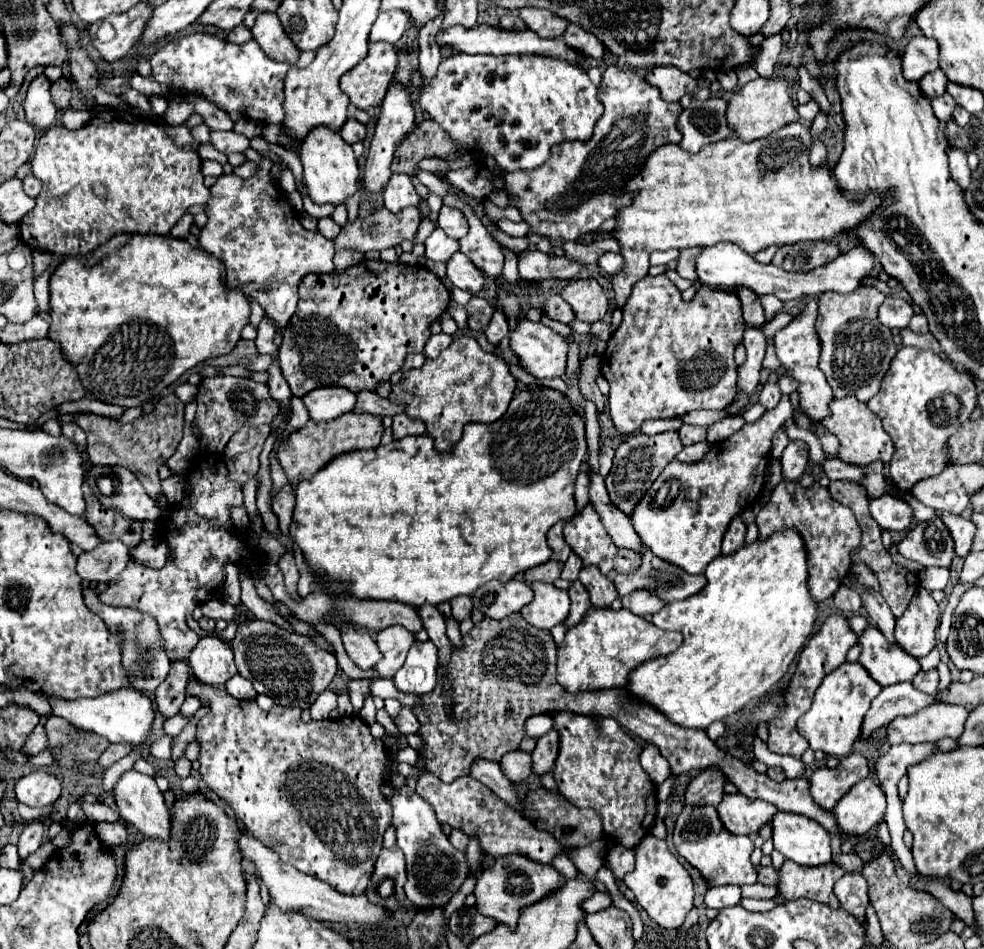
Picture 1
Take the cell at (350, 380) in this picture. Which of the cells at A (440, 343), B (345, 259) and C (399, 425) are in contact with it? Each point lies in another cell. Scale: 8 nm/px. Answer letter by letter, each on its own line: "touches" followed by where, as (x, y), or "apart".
A: touches (425, 343)
B: touches (348, 267)
C: apart

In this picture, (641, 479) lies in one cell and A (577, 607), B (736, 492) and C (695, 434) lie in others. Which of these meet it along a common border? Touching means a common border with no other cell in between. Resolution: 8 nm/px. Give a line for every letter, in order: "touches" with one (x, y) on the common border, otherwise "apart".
A: apart
B: touches (650, 486)
C: touches (680, 438)

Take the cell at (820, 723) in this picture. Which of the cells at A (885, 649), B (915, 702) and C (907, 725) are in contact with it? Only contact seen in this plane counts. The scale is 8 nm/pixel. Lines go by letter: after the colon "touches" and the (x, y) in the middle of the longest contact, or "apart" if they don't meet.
A: touches (870, 673)
B: touches (867, 711)
C: apart

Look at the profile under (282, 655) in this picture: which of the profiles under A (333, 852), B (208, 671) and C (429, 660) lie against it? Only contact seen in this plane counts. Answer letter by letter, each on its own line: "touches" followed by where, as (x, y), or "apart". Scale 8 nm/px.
A: touches (289, 706)
B: touches (234, 658)
C: apart

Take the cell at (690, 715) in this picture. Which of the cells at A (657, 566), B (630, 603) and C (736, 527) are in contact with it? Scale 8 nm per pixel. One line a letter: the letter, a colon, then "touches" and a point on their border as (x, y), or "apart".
A: touches (691, 595)
B: touches (659, 609)
C: touches (733, 550)

